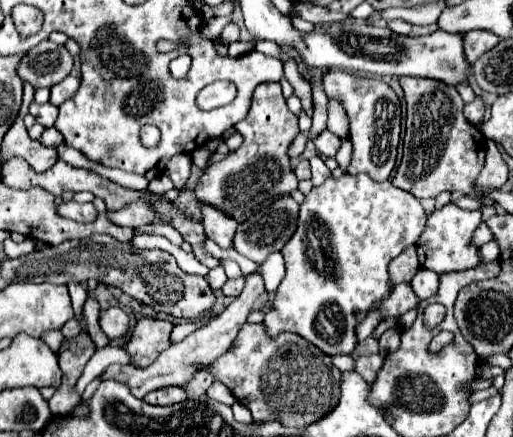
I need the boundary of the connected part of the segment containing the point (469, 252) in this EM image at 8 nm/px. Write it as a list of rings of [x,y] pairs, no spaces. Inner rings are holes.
[[[454,203],[444,205],[440,211],[434,211],[428,217],[426,229],[418,241],[418,259],[420,265],[424,265],[426,269],[432,269],[436,273],[448,273],[448,271],[464,271],[470,267],[478,265],[478,249],[470,243],[472,241],[472,233],[476,231],[476,227],[480,225],[482,213],[478,211],[466,211],[456,207]]]

